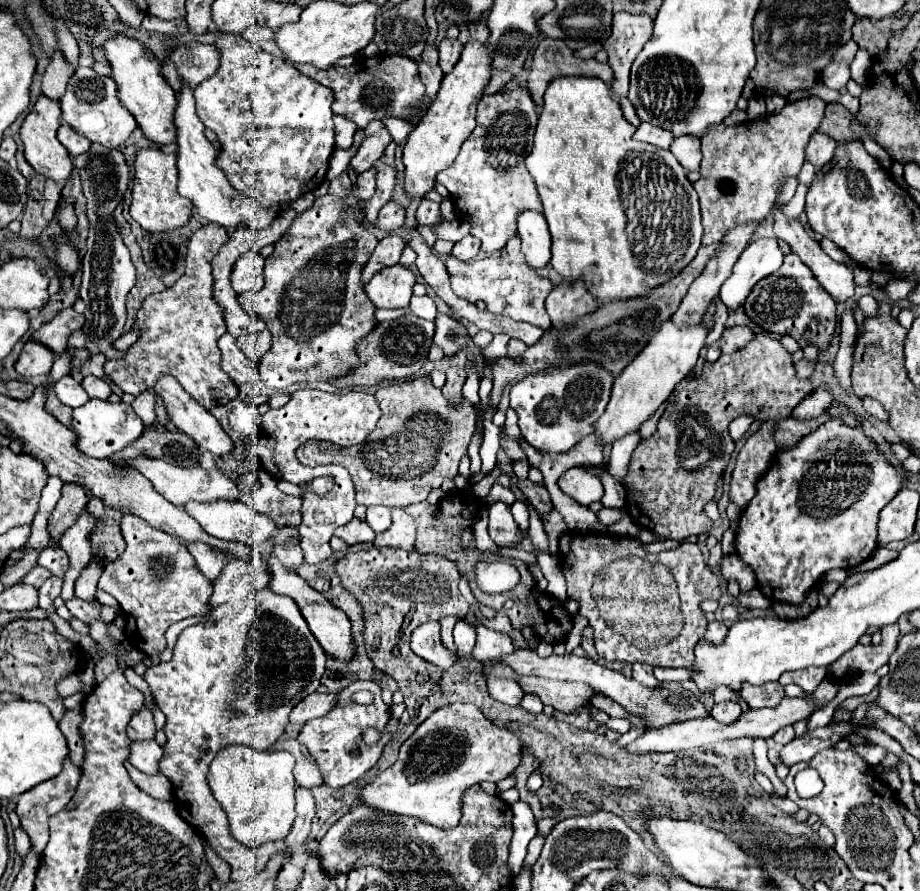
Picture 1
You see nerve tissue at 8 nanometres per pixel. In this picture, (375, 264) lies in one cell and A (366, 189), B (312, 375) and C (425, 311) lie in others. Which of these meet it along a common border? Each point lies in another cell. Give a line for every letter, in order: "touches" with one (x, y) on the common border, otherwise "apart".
A: apart
B: touches (368, 262)
C: apart

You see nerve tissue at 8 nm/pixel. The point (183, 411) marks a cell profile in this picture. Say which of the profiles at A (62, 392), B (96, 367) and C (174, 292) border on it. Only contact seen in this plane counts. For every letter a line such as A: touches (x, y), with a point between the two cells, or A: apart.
A: apart
B: apart
C: touches (183, 388)

